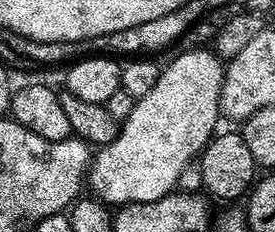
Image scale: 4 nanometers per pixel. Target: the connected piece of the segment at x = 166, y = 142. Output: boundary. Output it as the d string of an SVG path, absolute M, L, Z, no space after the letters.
M193 49L193 50L179 50L178 56L171 61L167 67L163 66L158 72L158 80L156 85L152 85L152 89L148 89L148 93L144 93L144 97L140 97L135 102L132 113L128 113L128 117L117 128L118 136L111 141L107 142L105 146L101 148L102 152L93 156L88 172L88 187L90 187L95 196L101 199L103 203L107 205L123 205L128 203L147 203L148 201L156 201L160 197L171 194L177 188L178 178L180 173L184 172L185 167L193 164L195 160L201 156L205 146L214 138L216 134L216 128L218 119L220 120L220 108L218 102L220 101L220 89L222 88L222 77L224 74L224 63L221 58L213 50L204 51L205 49Z

